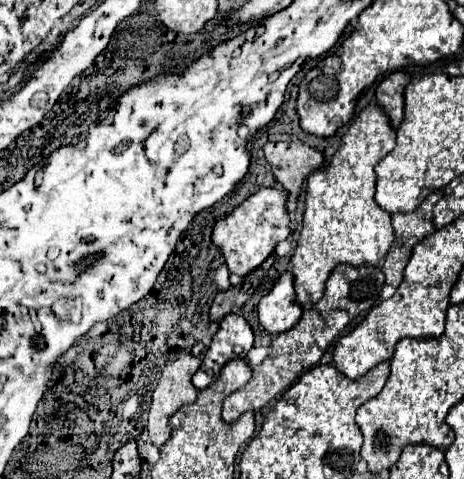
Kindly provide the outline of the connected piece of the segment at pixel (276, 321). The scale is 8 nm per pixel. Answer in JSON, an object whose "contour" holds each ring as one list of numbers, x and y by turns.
{"contour":[[283,272,275,286,261,298,259,302,259,322,269,334,279,334,297,324,303,308,299,310,299,302,295,298,293,274]]}

